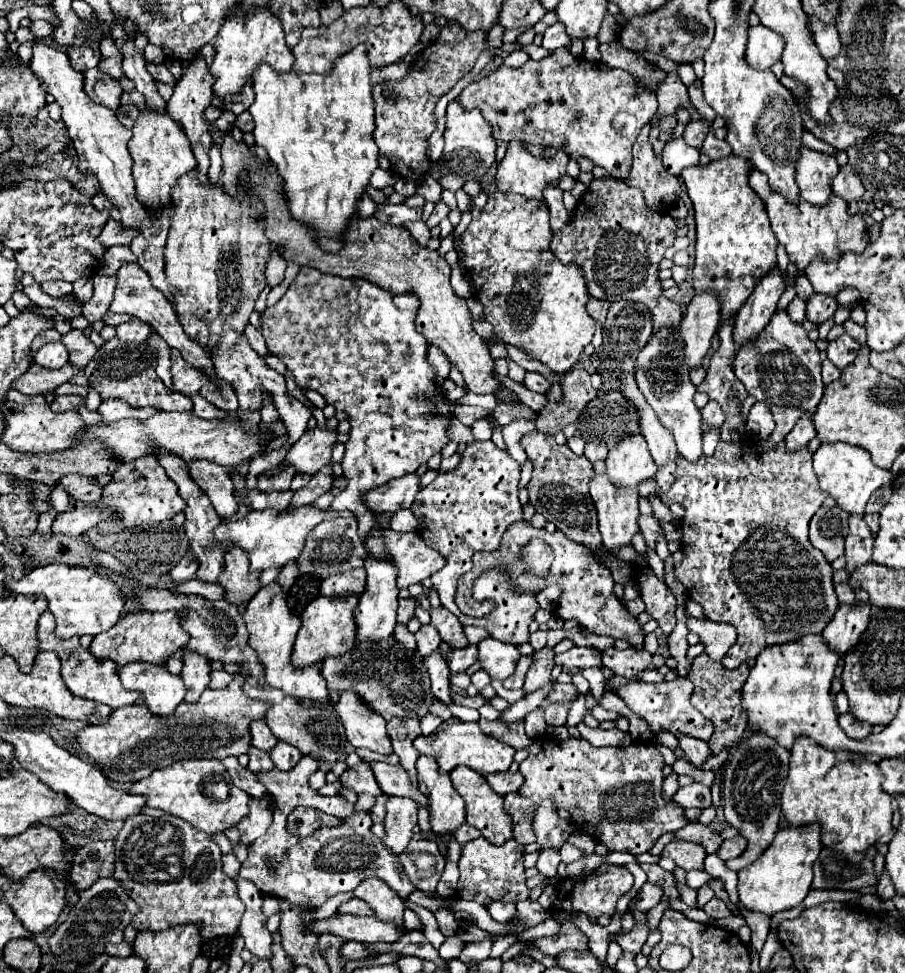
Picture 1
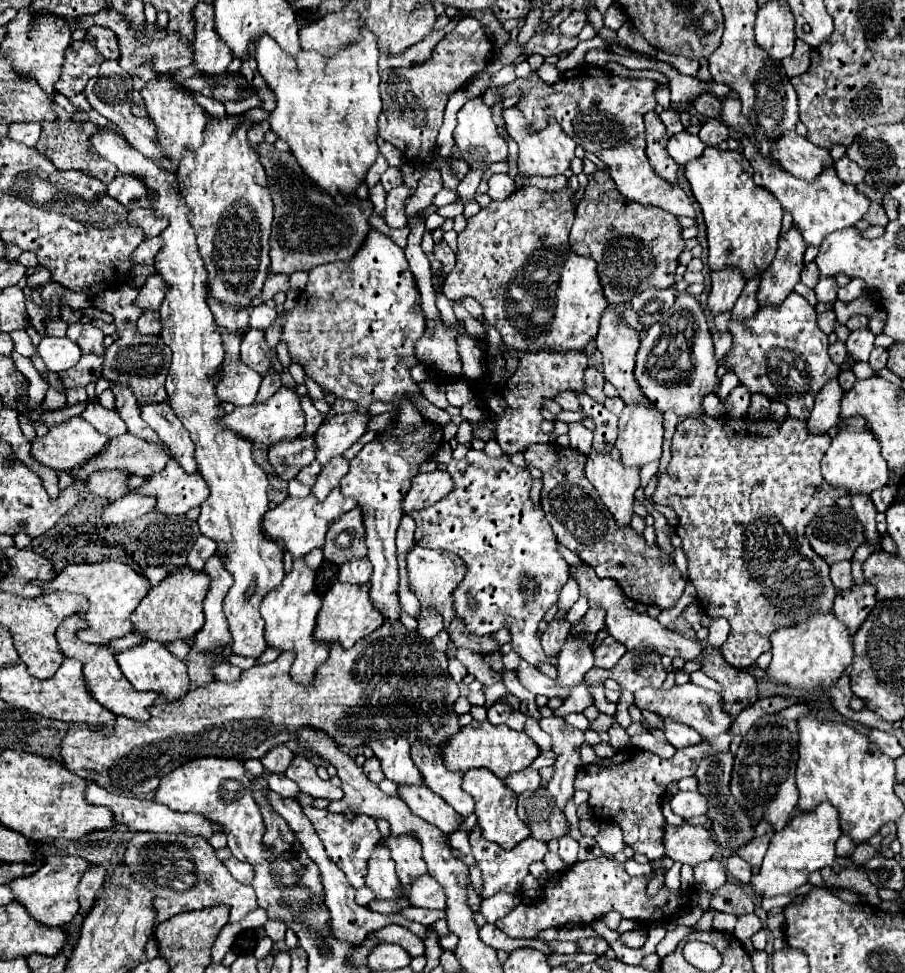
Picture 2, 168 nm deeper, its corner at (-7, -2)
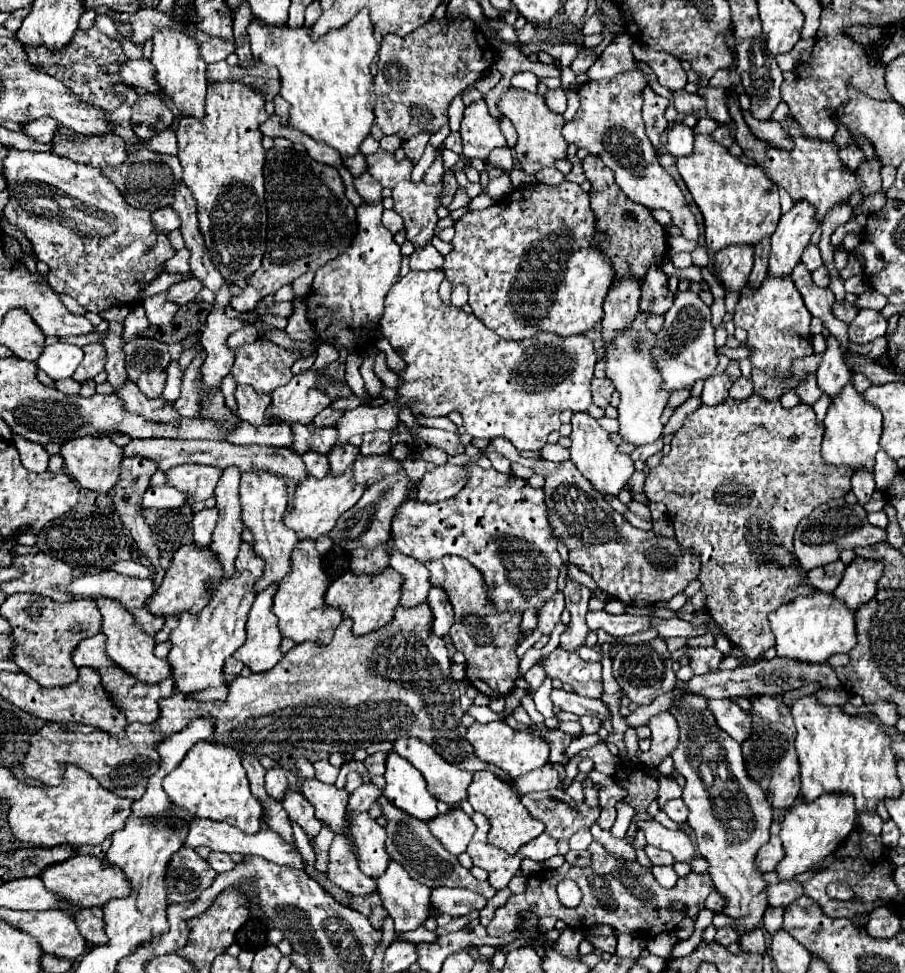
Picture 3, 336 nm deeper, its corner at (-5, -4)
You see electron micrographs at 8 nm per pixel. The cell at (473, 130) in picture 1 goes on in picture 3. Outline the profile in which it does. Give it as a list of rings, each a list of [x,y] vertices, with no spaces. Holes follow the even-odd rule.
[[[484,100],[466,106],[460,136],[466,158],[486,160],[494,148],[506,146],[506,138],[500,132],[498,120],[488,114]]]

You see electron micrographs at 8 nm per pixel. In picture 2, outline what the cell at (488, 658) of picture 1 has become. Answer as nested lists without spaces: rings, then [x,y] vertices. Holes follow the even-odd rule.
[[[524,660],[520,662],[516,674],[518,674],[522,686],[528,688],[528,690],[534,692],[534,694],[542,694],[542,696],[546,696],[546,698],[560,698],[560,700],[566,700],[566,698],[570,696],[570,694],[568,694],[564,688],[560,688],[552,678],[548,678],[546,674],[542,674],[542,672],[536,670],[536,668],[530,668],[530,664],[524,662]]]

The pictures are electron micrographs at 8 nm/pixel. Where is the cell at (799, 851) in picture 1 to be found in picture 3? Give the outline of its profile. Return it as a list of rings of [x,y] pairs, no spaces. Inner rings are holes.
[[[822,794],[814,802],[802,802],[802,804],[792,806],[786,812],[782,830],[780,830],[784,858],[778,862],[778,866],[774,870],[778,874],[778,878],[792,880],[798,874],[820,864],[854,830],[856,818],[858,818],[858,814],[854,810],[854,798],[850,794]]]

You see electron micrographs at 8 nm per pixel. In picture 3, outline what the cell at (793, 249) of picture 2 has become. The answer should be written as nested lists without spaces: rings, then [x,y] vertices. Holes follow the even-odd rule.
[[[798,202],[790,212],[782,214],[778,230],[772,234],[768,276],[788,278],[798,266],[814,230],[814,208],[808,202]]]

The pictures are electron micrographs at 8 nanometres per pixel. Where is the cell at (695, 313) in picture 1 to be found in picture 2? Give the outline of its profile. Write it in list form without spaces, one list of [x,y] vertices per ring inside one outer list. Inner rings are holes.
[[[730,266],[730,268],[712,272],[712,290],[708,296],[708,310],[714,316],[728,312],[736,304],[744,284],[746,284],[746,280],[744,280],[744,274],[740,272],[740,268]]]

